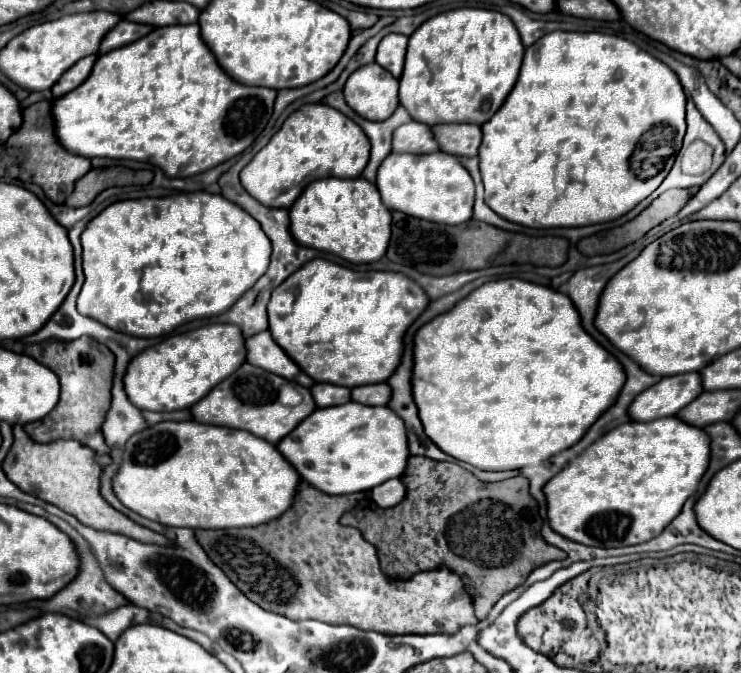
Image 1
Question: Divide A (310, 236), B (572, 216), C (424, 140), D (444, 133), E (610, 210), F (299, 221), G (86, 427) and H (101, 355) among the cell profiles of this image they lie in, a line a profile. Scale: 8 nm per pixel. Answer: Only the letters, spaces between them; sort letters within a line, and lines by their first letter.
A F
B E
C
D
G H

